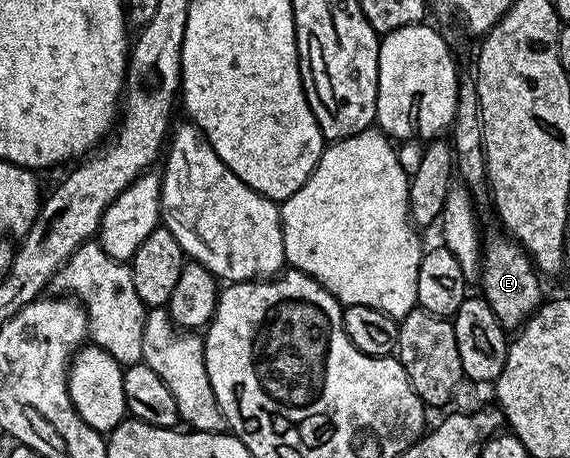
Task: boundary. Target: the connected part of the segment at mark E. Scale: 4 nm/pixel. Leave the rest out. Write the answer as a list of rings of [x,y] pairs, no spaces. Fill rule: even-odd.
[[[507,234],[492,235],[483,240],[482,262],[478,286],[481,287],[482,297],[490,305],[494,317],[498,317],[501,327],[519,329],[539,308],[542,302],[540,296],[540,279],[536,264],[531,255]]]

